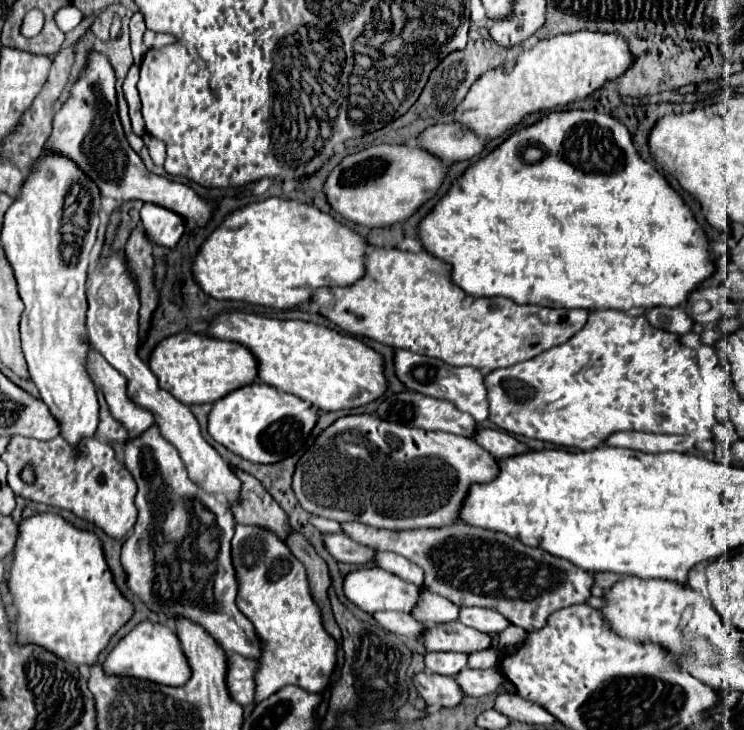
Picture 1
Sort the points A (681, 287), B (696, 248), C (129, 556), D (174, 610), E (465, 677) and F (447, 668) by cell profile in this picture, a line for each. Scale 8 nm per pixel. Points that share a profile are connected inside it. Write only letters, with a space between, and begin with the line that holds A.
A B
C D
E
F

